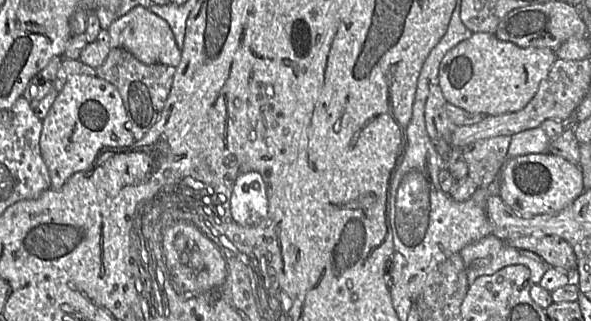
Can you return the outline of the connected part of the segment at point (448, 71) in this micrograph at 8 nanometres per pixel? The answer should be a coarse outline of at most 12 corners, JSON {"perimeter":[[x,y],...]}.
{"perimeter":[[475,33],[445,54],[447,103],[488,116],[532,100],[557,59]]}

